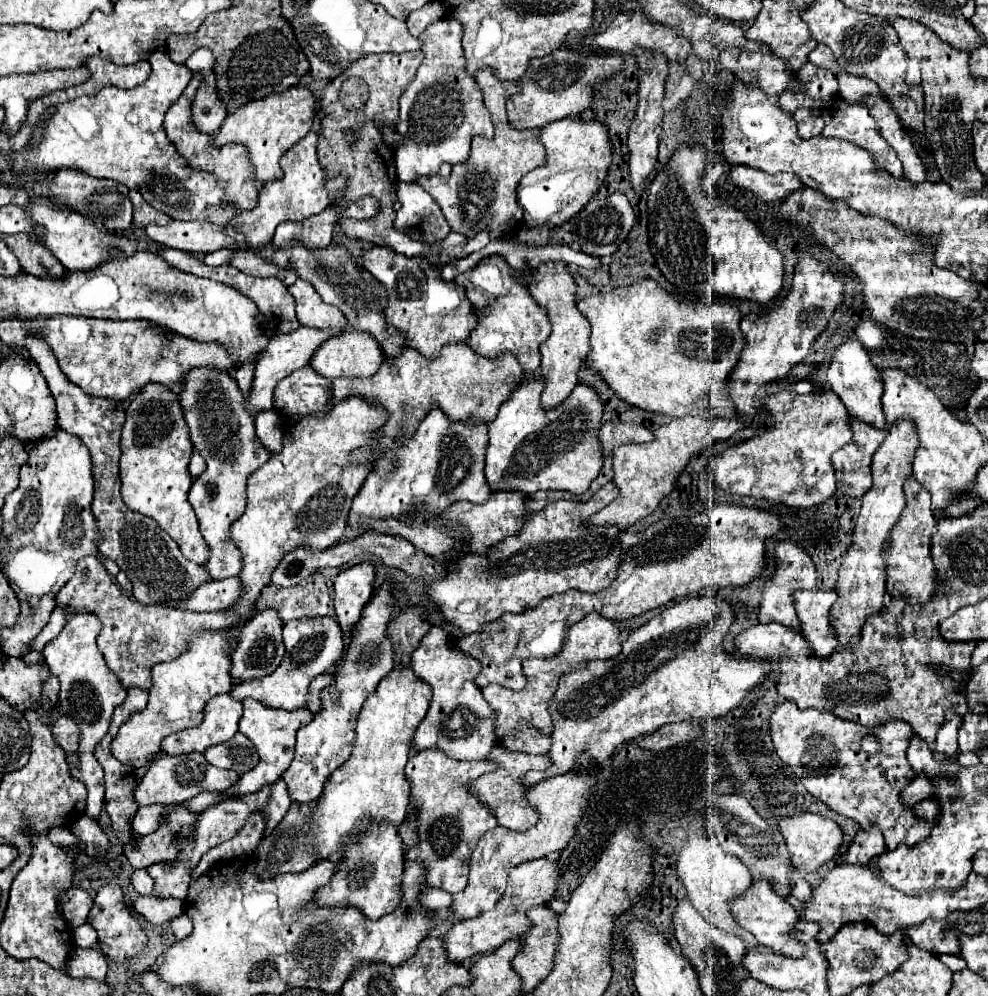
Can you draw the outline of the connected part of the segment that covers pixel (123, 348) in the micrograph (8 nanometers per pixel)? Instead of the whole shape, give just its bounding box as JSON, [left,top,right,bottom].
[40,315,232,401]

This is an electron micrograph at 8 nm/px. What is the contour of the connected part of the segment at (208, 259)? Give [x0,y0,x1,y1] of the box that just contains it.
[204,247,296,287]

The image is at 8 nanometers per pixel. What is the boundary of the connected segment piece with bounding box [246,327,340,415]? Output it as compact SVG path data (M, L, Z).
M300 327L298 331L294 331L294 333L290 333L290 335L276 333L276 335L270 339L268 347L262 351L262 355L260 355L260 359L258 359L258 363L256 363L252 395L246 399L248 411L250 411L252 415L256 415L256 413L260 413L260 411L272 409L272 393L274 393L276 383L278 383L280 379L288 377L292 371L296 371L296 369L308 365L310 359L312 359L312 355L316 353L316 349L318 349L324 341L336 337L338 333L340 333L340 331L328 331L328 329L320 331L320 329L312 329L312 327Z

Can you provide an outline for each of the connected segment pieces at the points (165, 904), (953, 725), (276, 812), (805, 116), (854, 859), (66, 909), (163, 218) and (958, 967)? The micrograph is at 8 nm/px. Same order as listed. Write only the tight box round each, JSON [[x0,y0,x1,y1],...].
[[134,895,184,925],[934,713,962,757],[262,779,290,835],[794,109,824,139],[844,827,886,865],[58,887,92,927],[130,191,170,227],[940,955,966,973]]

